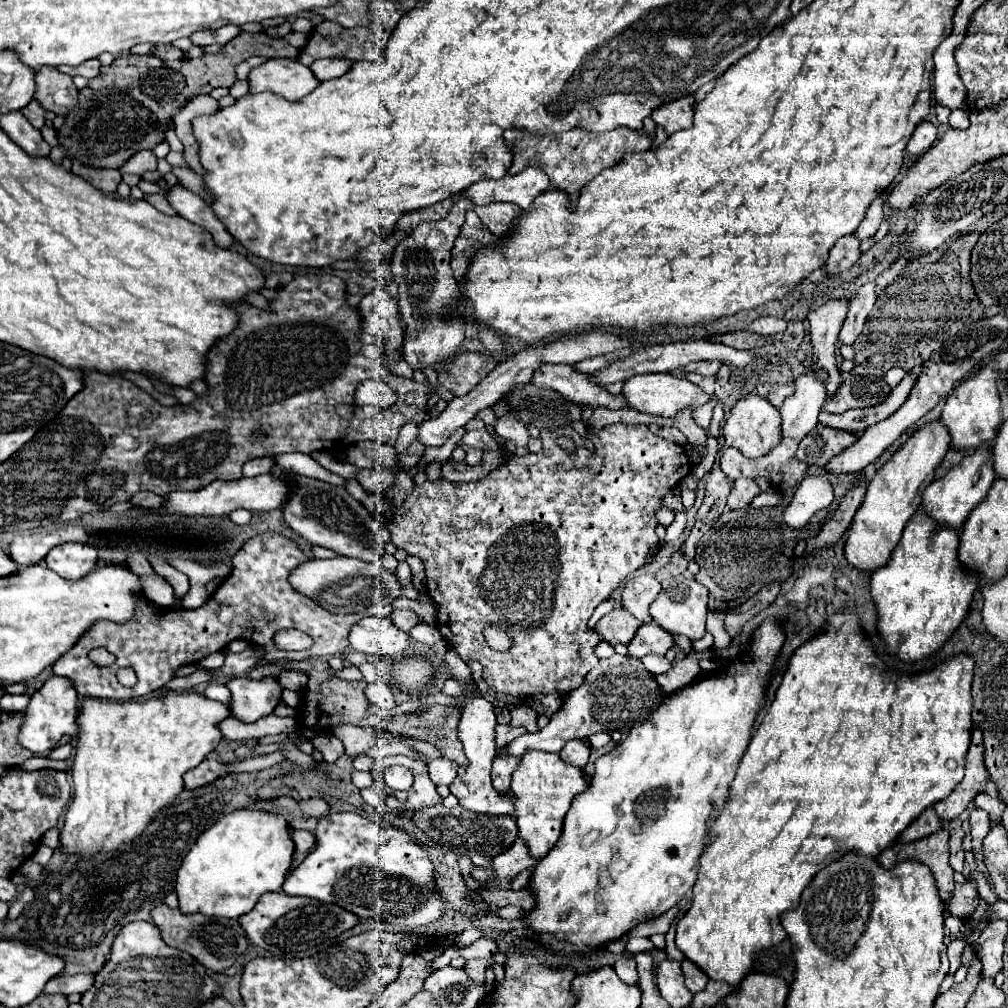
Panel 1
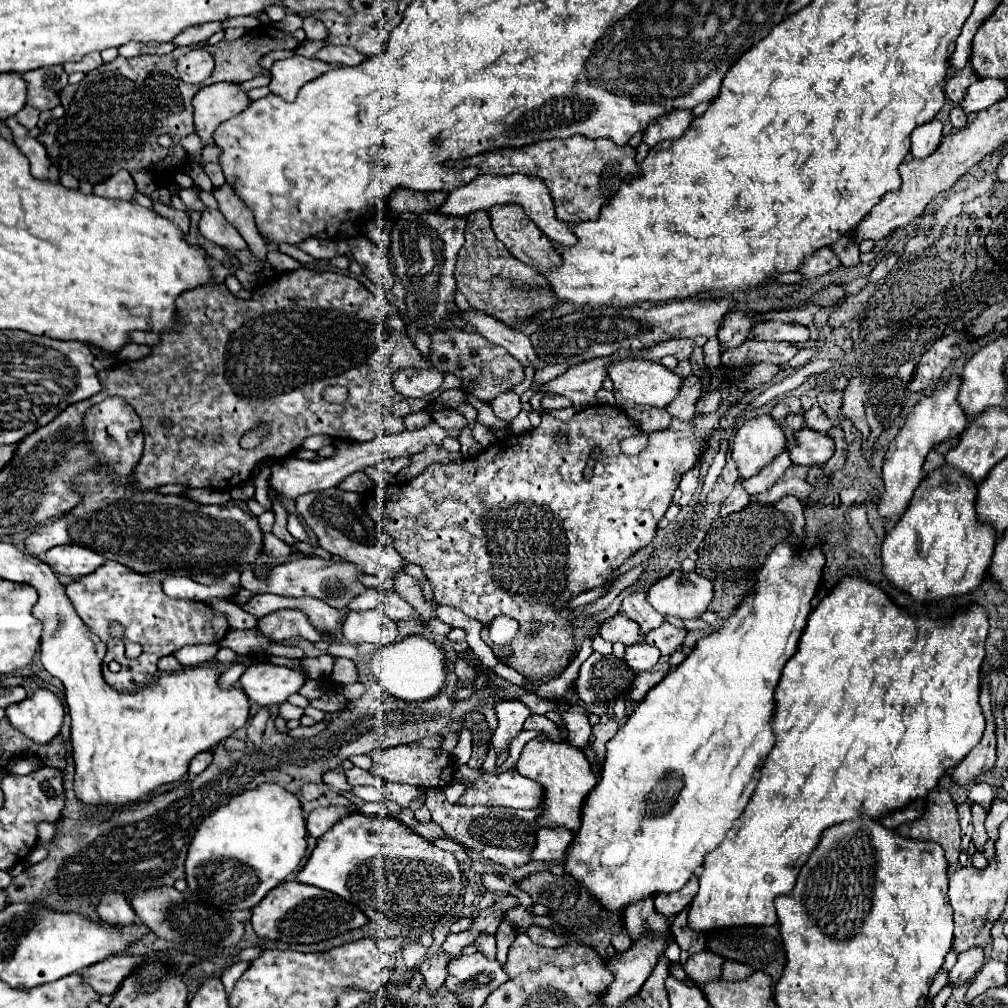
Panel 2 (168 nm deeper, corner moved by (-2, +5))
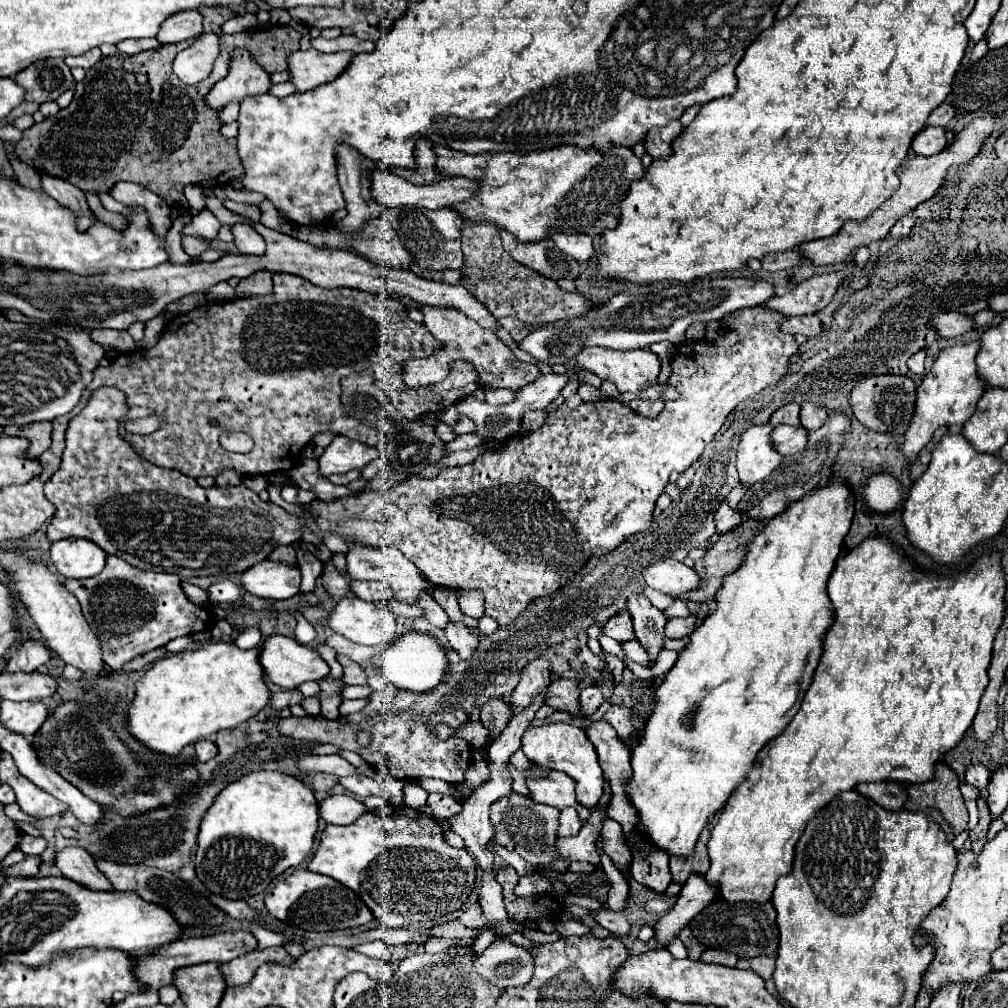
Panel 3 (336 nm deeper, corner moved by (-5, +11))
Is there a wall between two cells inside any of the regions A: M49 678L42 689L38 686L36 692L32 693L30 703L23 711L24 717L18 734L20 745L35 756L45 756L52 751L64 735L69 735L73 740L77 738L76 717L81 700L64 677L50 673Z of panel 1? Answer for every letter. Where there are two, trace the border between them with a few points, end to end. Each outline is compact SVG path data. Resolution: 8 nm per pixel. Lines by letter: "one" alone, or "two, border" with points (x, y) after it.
A: one

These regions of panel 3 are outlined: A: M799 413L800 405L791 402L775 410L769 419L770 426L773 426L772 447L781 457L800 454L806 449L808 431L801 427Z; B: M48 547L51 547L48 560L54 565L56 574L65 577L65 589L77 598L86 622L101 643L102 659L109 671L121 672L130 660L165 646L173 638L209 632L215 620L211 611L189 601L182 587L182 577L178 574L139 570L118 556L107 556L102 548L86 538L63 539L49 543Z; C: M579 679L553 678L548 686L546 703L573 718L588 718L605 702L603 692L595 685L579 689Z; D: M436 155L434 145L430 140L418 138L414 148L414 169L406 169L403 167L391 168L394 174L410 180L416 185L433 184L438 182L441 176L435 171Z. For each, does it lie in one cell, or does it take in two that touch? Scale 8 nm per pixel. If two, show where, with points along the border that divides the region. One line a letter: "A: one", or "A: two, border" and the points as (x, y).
A: two, border (773, 427), (778, 424), (800, 427)
B: two, border (107, 556), (103, 568), (95, 575), (80, 579), (66, 579)
C: two, border (580, 691), (580, 710), (587, 717)
D: one

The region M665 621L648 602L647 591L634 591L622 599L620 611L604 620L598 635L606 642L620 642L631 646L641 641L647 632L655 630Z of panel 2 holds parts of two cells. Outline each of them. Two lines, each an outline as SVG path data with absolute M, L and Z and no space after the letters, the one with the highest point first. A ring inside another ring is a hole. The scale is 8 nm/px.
M634 591L623 598L619 612L638 623L642 636L655 630L665 621L664 616L648 602L647 591Z
M619 611L600 624L598 635L606 642L620 642L627 647L641 641L642 637L638 623Z

